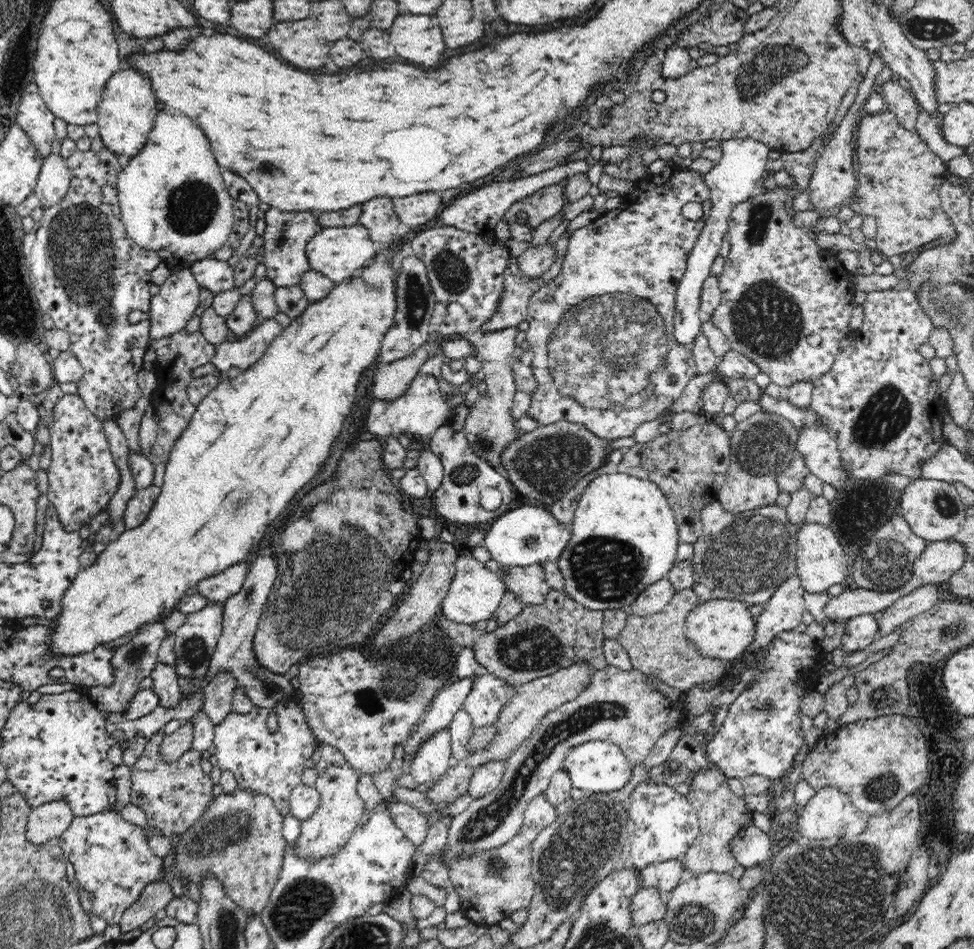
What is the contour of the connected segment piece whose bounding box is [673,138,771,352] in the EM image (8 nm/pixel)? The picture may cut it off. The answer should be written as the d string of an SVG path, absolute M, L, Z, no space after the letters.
M749 138L720 141L720 144L722 159L708 173L703 174L704 182L710 191L706 210L707 222L689 254L685 273L676 292L673 340L676 342L675 349L682 349L684 352L690 350L692 341L701 334L702 320L698 313L701 290L704 281L711 275L714 259L719 255L722 240L726 232L728 233L728 218L736 204L748 200L757 192L756 184L760 178L766 176L768 170L766 164L771 150L764 143Z

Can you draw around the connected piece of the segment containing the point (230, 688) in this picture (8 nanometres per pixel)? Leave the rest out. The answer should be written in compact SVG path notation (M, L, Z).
M230 671L217 672L215 677L209 680L209 684L203 688L203 710L210 717L214 726L220 724L232 711L232 696L238 686L236 677Z

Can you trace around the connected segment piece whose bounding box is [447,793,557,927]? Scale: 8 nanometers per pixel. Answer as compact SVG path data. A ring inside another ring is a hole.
M542 793L528 805L523 825L507 844L502 844L500 848L480 851L476 855L458 857L447 864L449 879L460 897L460 908L469 914L472 921L489 927L504 918L509 918L512 912L530 906L535 890L534 879L532 879L532 844L540 831L556 817L555 806ZM496 861L500 861L502 865L506 863L502 872L493 872L493 864Z

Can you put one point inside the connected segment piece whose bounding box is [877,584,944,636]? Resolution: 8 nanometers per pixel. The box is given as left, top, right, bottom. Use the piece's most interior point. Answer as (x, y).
(901, 610)

